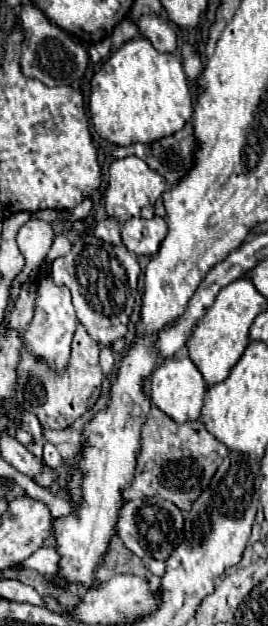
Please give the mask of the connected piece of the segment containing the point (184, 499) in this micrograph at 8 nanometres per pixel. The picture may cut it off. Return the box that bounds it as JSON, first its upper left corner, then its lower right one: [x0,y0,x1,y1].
[122,406,228,512]

